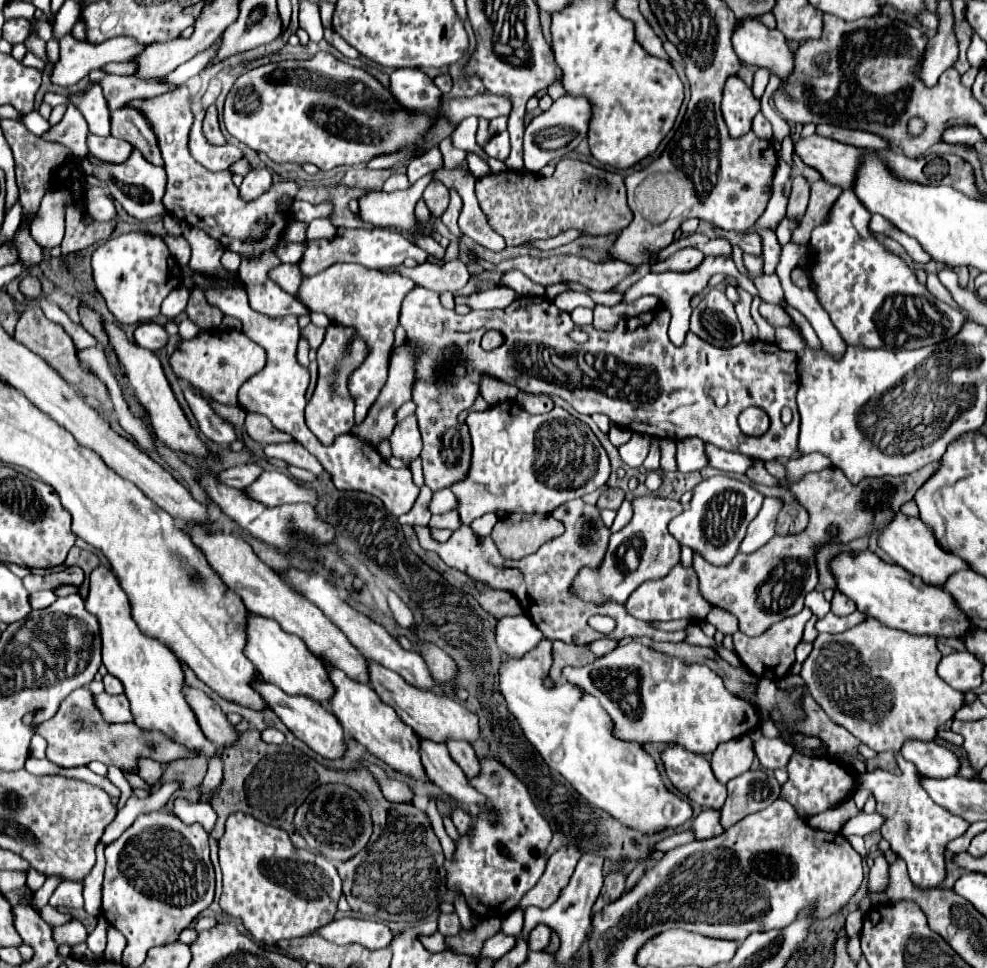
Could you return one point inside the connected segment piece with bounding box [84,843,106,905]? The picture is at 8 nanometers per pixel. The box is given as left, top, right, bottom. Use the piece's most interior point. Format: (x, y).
(93, 883)

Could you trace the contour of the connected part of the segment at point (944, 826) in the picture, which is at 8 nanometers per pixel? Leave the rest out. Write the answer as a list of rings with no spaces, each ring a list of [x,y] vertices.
[[[894,753],[896,763],[900,767],[900,775],[892,775],[886,771],[872,771],[862,777],[858,777],[856,789],[869,789],[876,797],[876,811],[886,817],[886,823],[882,825],[882,837],[890,841],[892,849],[898,857],[902,857],[908,865],[908,873],[914,885],[926,889],[926,887],[938,887],[944,881],[946,865],[944,865],[944,849],[946,843],[954,837],[960,837],[968,831],[970,823],[962,817],[956,817],[948,811],[944,811],[940,805],[936,805],[928,793],[922,789],[918,781],[918,769],[906,761],[902,755]]]

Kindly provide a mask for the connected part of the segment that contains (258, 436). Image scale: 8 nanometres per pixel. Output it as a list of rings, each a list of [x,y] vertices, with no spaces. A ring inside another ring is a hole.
[[[246,413],[246,423],[244,423],[244,427],[246,427],[246,433],[248,433],[254,441],[258,441],[258,443],[262,443],[262,445],[282,443],[282,441],[290,441],[290,439],[292,439],[288,433],[278,431],[278,429],[268,421],[268,417],[258,415],[258,413]]]

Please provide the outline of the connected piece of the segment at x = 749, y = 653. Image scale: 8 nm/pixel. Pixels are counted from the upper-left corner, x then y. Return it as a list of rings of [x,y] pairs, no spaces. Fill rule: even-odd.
[[[802,609],[798,615],[786,617],[778,623],[774,623],[768,631],[764,631],[760,637],[748,637],[748,635],[734,635],[734,649],[738,659],[742,661],[744,667],[764,667],[762,677],[770,681],[778,681],[788,675],[792,663],[794,663],[794,649],[802,639],[802,631],[806,621],[812,617],[810,609]]]

